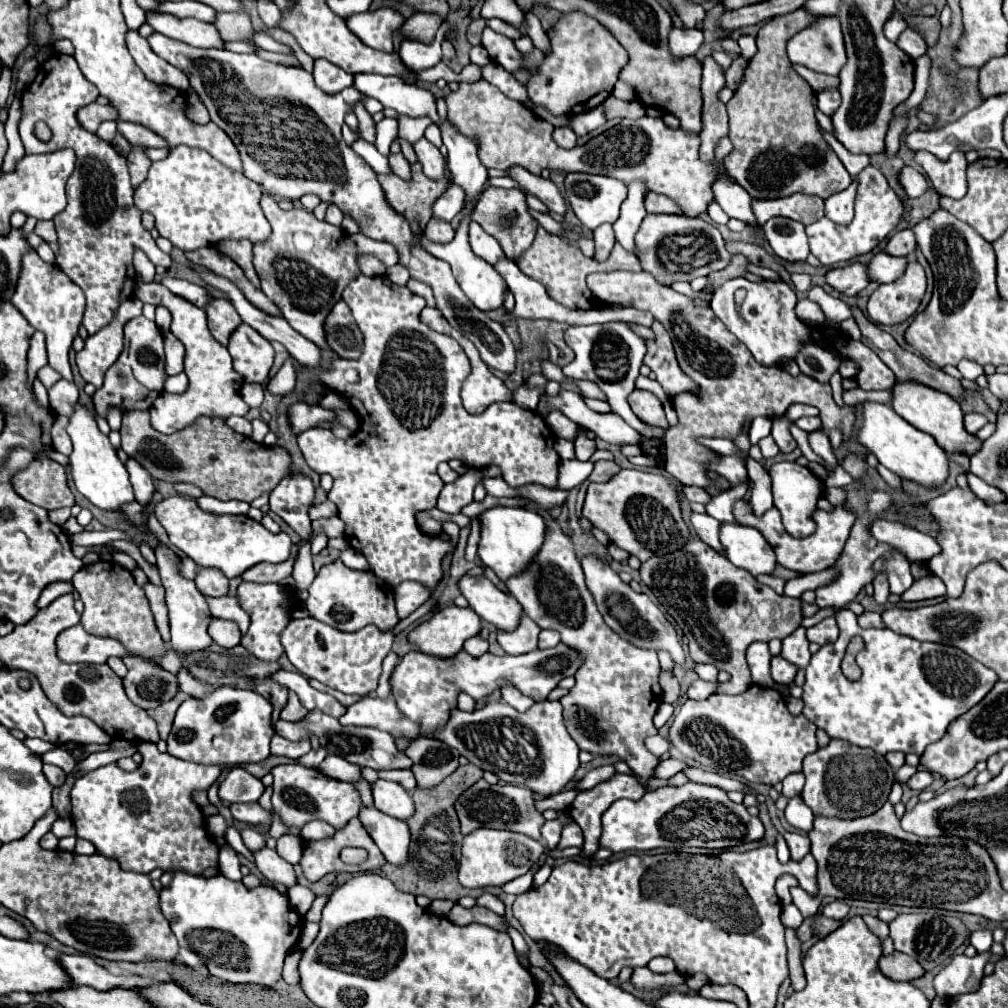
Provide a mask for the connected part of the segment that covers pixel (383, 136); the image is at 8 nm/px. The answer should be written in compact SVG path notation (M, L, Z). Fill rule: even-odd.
M384 117L380 123L376 123L376 149L382 155L390 155L390 143L398 137L398 121Z

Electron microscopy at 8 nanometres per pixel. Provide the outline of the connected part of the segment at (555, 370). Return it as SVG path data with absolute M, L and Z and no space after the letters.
M542 359L540 367L542 367L542 373L547 379L557 381L560 384L564 383L564 374L560 367L554 367L548 359Z

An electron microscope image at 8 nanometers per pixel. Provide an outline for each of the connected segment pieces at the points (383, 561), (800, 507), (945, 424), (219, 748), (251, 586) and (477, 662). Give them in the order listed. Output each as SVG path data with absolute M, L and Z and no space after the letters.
M360 275L352 281L342 299L352 309L358 327L364 333L364 351L358 361L338 359L332 371L322 371L320 379L330 385L340 395L344 395L358 417L360 427L352 439L337 439L330 430L313 427L298 435L298 447L306 463L316 473L330 473L334 477L334 487L328 499L338 507L338 517L346 523L348 543L364 553L370 571L388 581L388 585L398 585L402 581L420 581L434 589L442 579L442 557L452 551L450 541L426 537L414 521L416 509L432 509L444 487L438 475L438 463L460 459L466 467L484 469L490 465L500 467L502 479L510 487L522 487L528 483L540 483L544 487L556 487L560 457L554 449L556 435L548 429L546 421L530 409L522 409L513 401L495 402L490 411L480 415L470 415L462 407L460 389L470 373L470 361L460 345L436 331L430 331L418 315L426 301L414 295L408 287L392 283L386 275L366 277Z
M780 461L770 467L772 477L772 493L774 493L774 507L782 515L784 529L792 537L808 537L816 529L816 521L812 521L812 513L818 509L818 499L824 493L824 481L818 479L808 467L802 467L798 463Z
M908 381L908 383L896 383L894 385L894 399L892 399L892 409L906 419L910 425L914 425L920 431L926 431L928 435L932 435L936 439L936 443L948 453L964 453L970 457L970 453L976 453L976 449L980 449L982 439L978 439L974 433L968 433L964 427L964 413L960 409L960 403L956 399L952 399L948 393L930 389L926 385L920 385L916 381Z
M220 687L204 699L190 697L176 711L174 727L168 735L168 753L200 765L260 763L270 757L270 739L274 735L270 715L270 701L256 691Z
M240 583L238 593L236 593L240 607L250 615L250 629L248 633L242 637L242 647L246 647L256 659L260 661L278 661L280 655L284 653L284 647L280 643L280 633L286 629L288 621L292 621L292 611L298 605L298 601L294 599L294 591L290 589L282 589L276 583Z
M558 643L554 649L544 649L544 651L536 649L532 653L516 657L512 655L498 657L492 655L490 651L480 657L472 657L462 649L462 653L456 653L456 657L440 659L440 657L428 657L428 653L422 651L410 651L394 667L390 681L392 681L392 695L400 713L410 721L418 723L420 737L434 737L436 729L448 723L452 709L456 709L458 705L460 693L468 693L474 701L482 701L492 691L514 685L516 689L520 689L520 693L532 697L538 703L548 697L548 693L560 683L560 679L574 675L580 663L582 657L574 649L562 643Z

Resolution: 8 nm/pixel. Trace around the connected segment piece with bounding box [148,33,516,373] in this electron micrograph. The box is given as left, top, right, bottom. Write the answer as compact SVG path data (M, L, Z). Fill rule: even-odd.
M160 33L150 35L148 45L158 57L188 75L190 85L198 91L202 103L210 111L210 119L236 143L248 179L262 185L272 197L300 199L306 193L314 193L322 201L334 203L342 213L350 215L364 235L396 245L396 251L400 251L400 265L410 271L412 279L432 287L436 307L454 329L464 333L464 337L476 345L482 361L504 373L514 371L514 345L504 327L464 297L464 291L452 277L450 265L432 257L420 245L422 237L416 237L416 233L408 229L408 221L384 201L384 189L380 191L380 181L376 181L374 169L344 143L340 123L344 123L344 117L352 107L340 93L328 95L316 87L308 71L270 63L254 53L244 55L226 49L192 49L192 45L172 41Z

